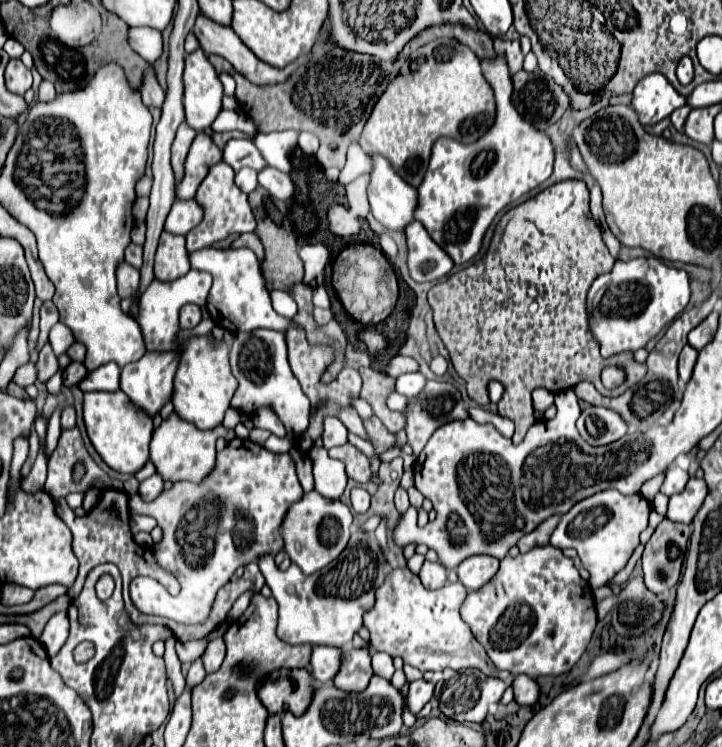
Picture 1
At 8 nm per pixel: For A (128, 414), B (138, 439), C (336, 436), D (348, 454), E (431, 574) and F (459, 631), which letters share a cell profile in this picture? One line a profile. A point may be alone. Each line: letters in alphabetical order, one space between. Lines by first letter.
A B
C
D
E
F

